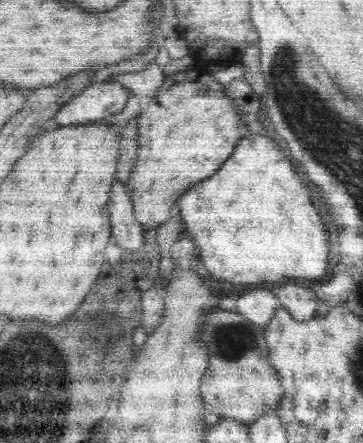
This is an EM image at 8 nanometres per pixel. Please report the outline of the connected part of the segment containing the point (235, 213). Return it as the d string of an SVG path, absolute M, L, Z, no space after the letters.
M249 136L239 142L235 152L221 170L211 178L195 184L179 202L177 208L181 218L199 246L199 256L205 268L217 280L257 284L257 282L279 282L283 276L319 278L327 270L329 238L321 212L315 210L311 190L301 180L297 168L283 158L283 150L265 136Z

